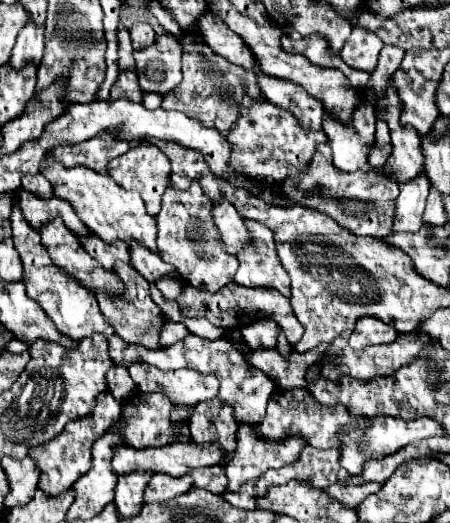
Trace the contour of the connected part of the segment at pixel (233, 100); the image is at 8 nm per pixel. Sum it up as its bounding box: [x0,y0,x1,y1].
[162,42,260,136]

